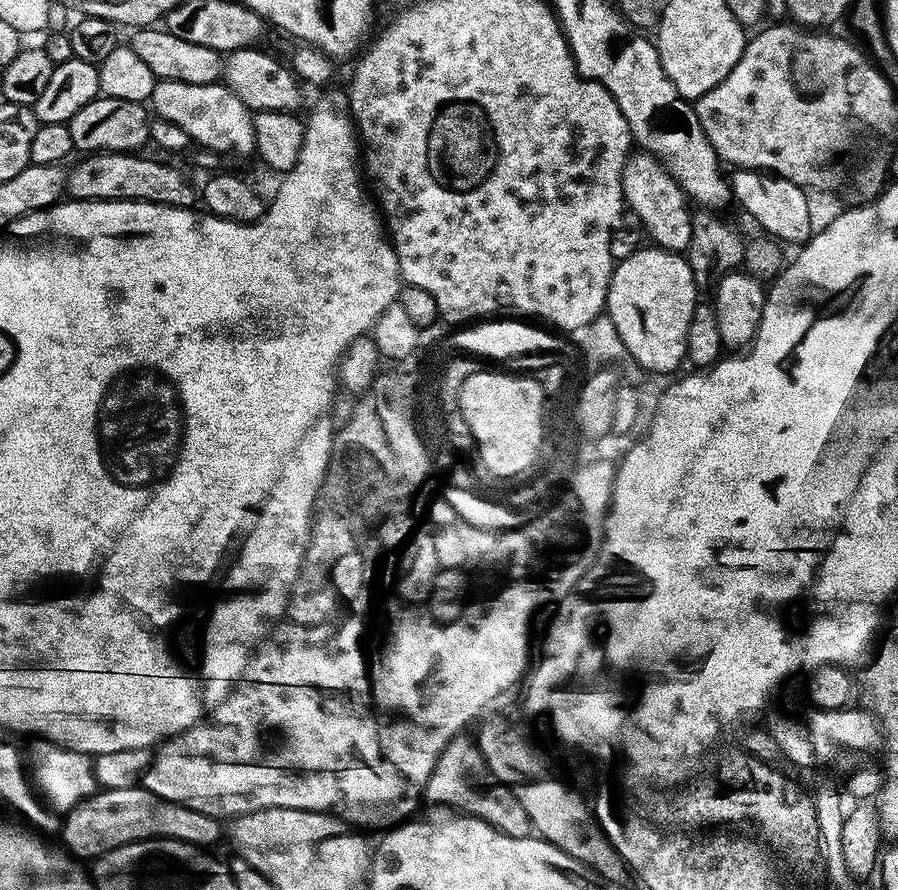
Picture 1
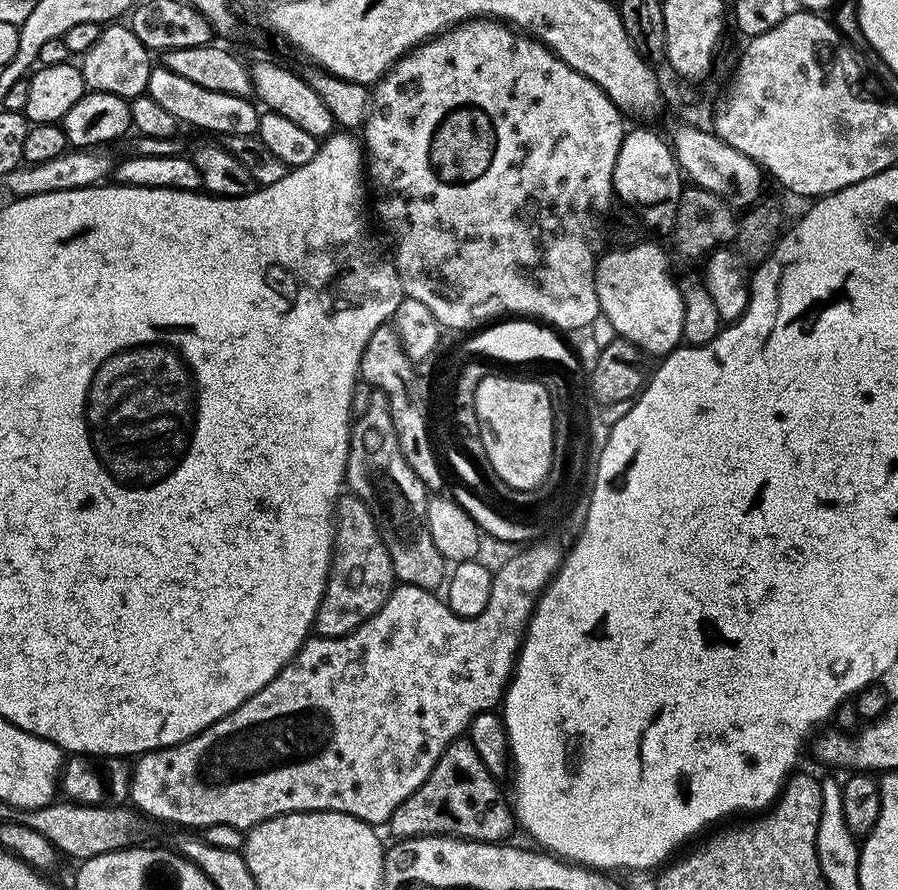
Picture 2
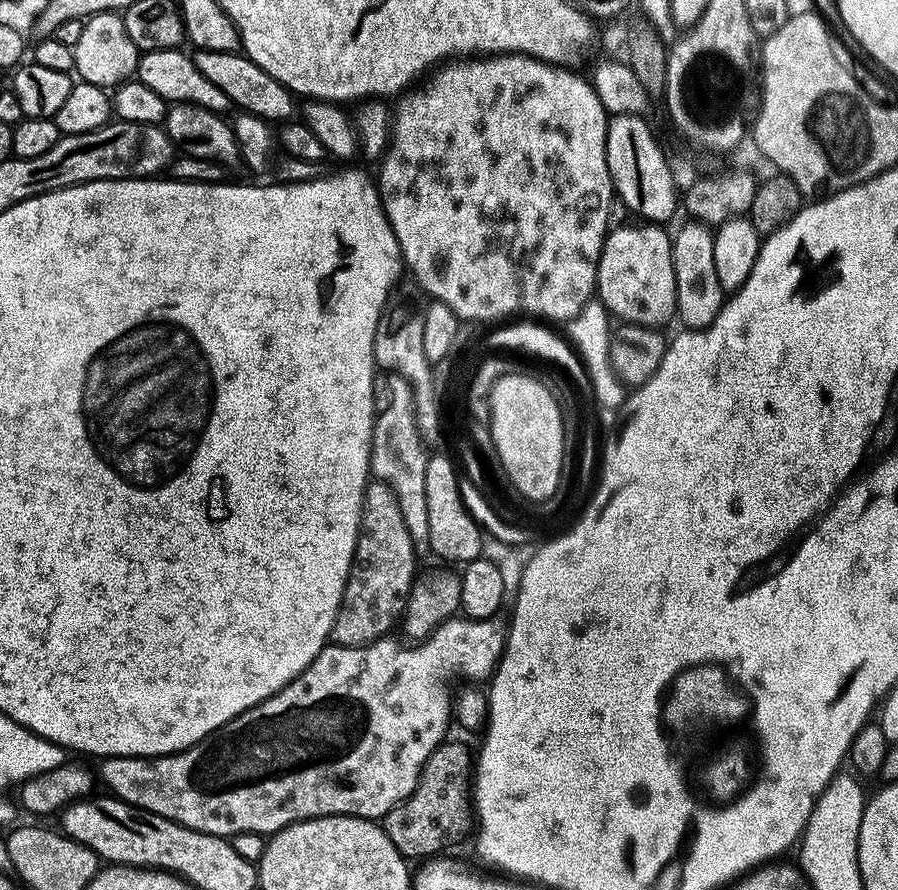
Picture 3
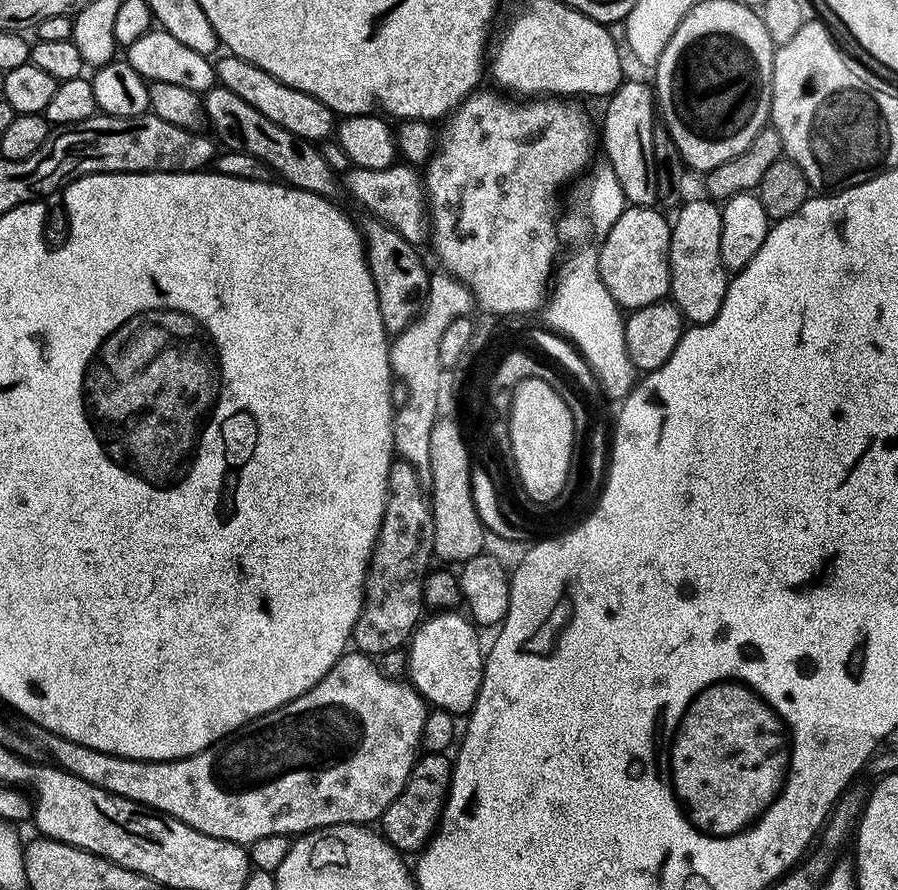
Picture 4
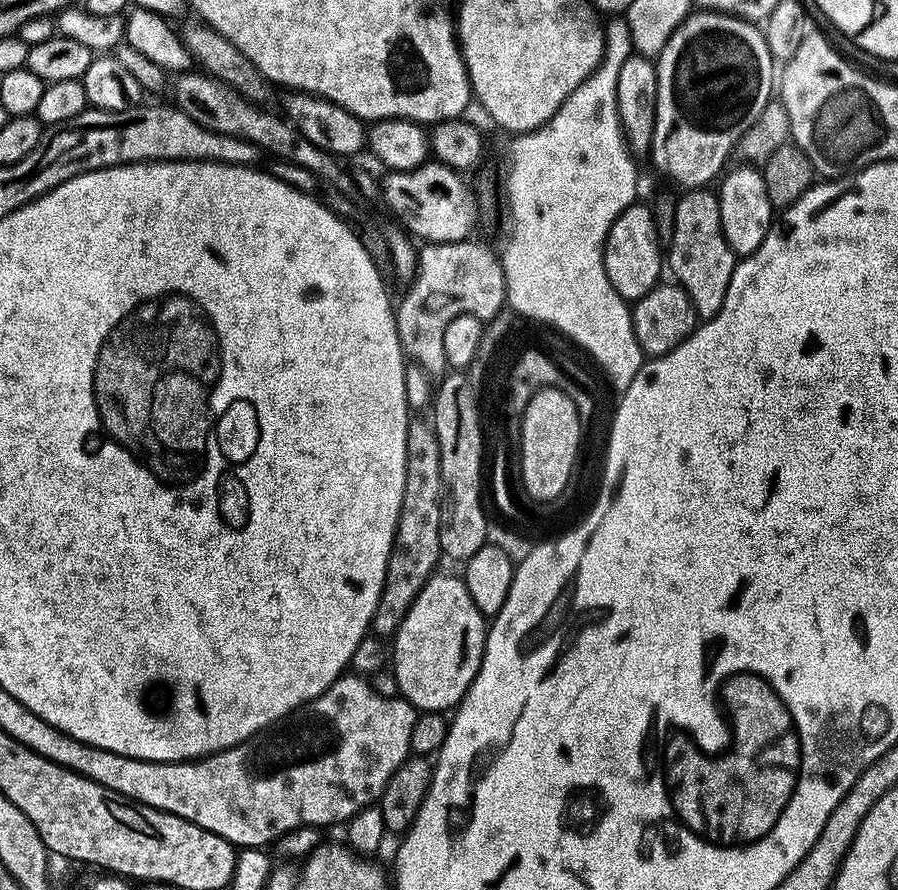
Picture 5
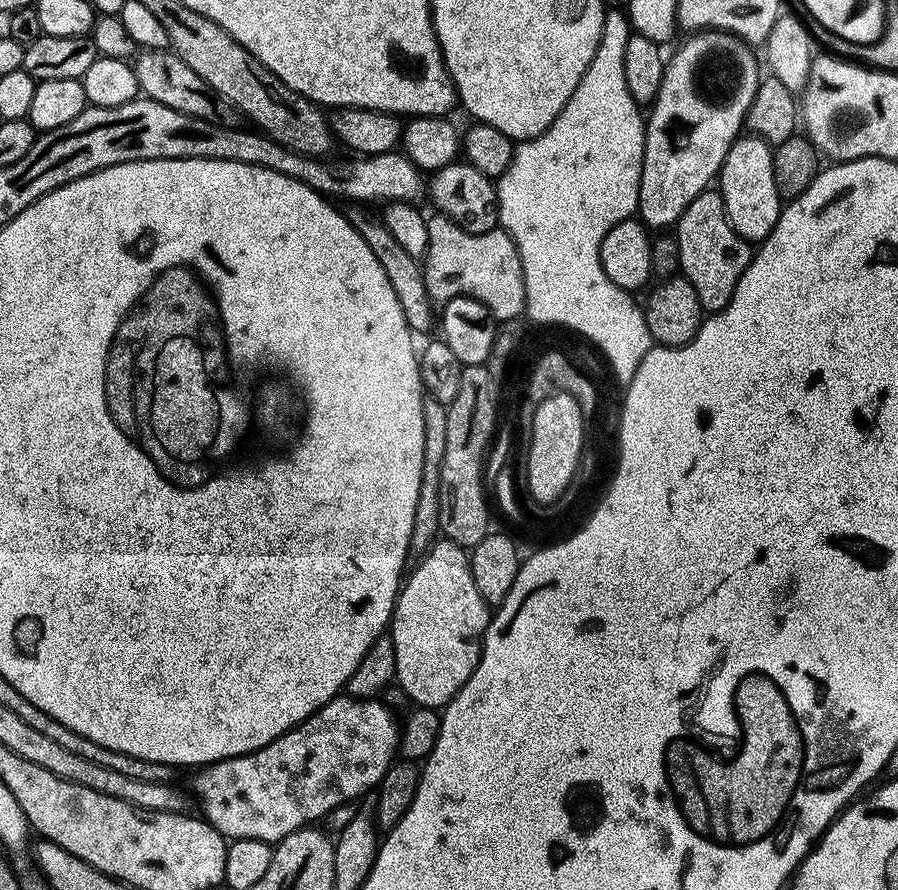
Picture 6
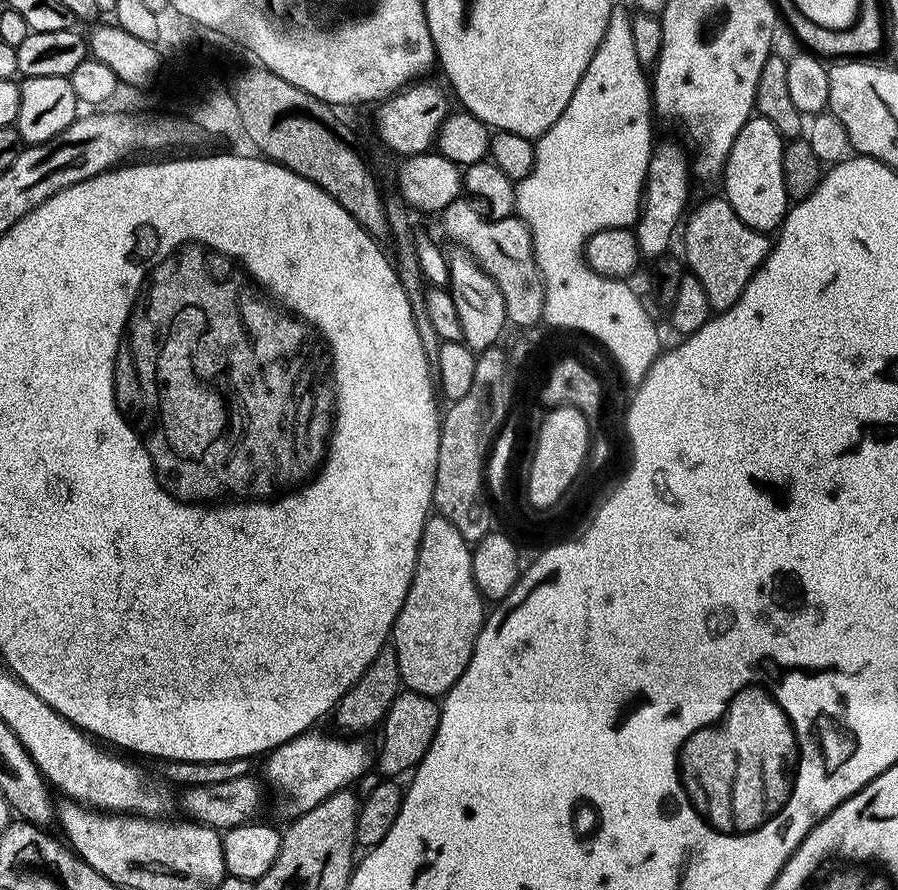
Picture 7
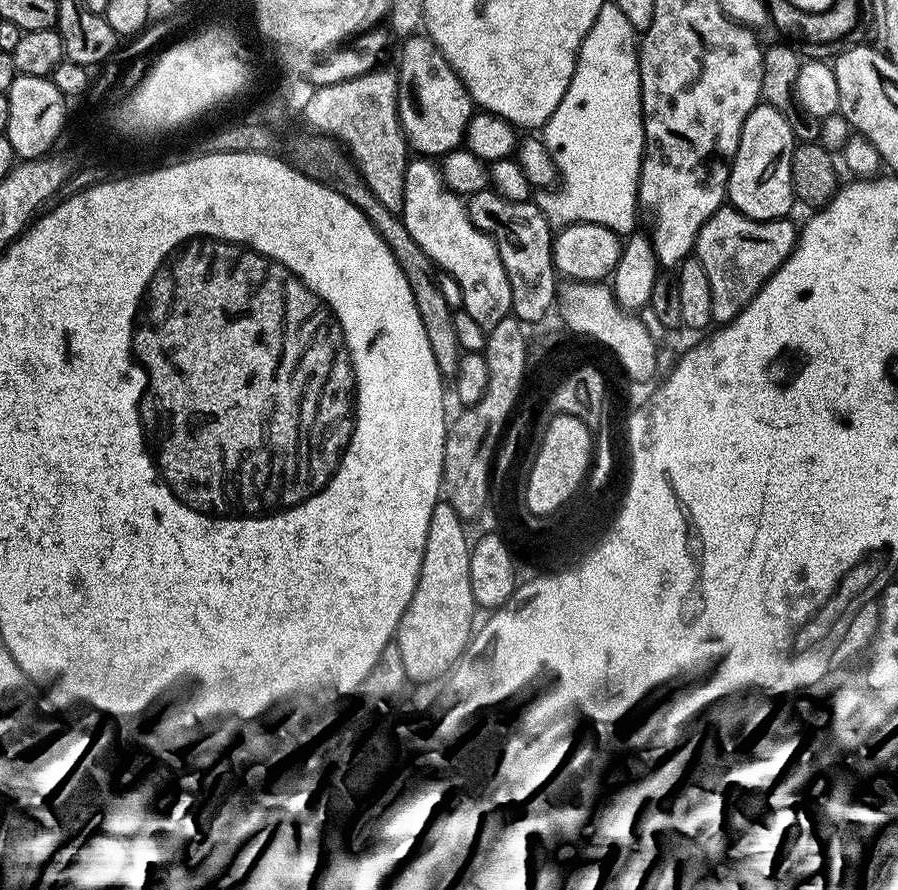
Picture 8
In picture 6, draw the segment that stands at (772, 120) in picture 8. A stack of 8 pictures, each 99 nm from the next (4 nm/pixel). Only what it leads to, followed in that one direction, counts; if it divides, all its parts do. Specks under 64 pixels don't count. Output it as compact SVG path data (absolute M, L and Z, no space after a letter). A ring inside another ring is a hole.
M744 134L732 143L724 159L724 165L720 168L718 191L721 198L724 199L724 209L728 215L728 221L730 226L734 226L736 233L749 242L763 242L770 234L770 230L774 230L774 226L780 217L782 197L778 186L774 182L772 153L773 149L765 140L760 139L755 134Z

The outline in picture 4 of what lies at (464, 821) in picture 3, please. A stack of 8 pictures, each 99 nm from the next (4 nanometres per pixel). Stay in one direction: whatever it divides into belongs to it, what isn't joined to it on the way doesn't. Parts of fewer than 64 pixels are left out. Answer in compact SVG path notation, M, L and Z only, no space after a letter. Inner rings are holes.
M432 753L421 755L402 786L402 794L386 806L378 821L379 831L385 840L401 854L416 854L432 839L436 831L444 802L448 794L448 784L452 780L452 760L447 755Z

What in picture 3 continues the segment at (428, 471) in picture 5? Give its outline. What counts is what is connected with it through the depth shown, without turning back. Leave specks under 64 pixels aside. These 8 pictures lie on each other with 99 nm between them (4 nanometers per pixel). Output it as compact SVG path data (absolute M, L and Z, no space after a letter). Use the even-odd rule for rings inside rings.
M369 481L363 512L355 558L329 636L331 643L344 648L359 648L391 633L388 631L403 617L418 568L415 540L402 518L397 496L387 481Z

